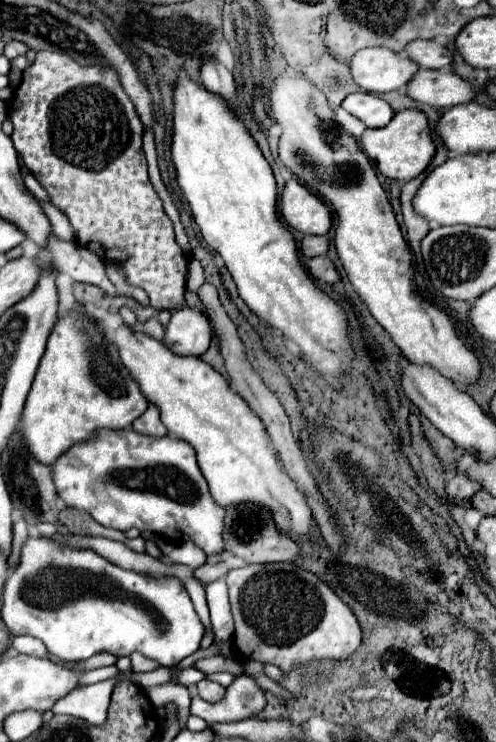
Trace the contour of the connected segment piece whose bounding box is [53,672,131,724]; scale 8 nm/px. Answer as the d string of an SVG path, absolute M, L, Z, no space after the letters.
M125 672L123 676L97 682L93 686L79 686L71 690L63 700L59 700L53 708L53 714L69 714L75 718L81 718L89 724L103 724L107 720L107 708L111 700L111 690L115 682L127 680L131 672Z

